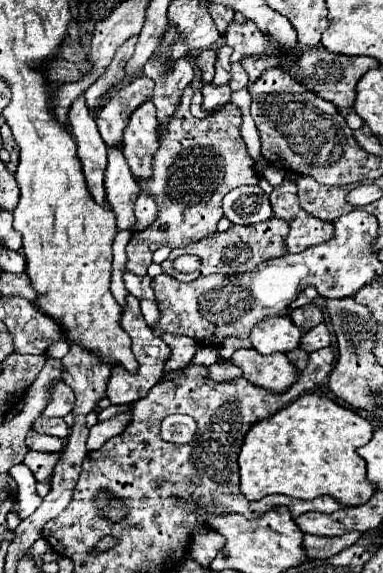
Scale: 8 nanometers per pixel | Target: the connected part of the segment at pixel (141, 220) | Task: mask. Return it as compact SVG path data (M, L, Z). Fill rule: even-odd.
M142 190L136 200L136 224L132 226L132 230L144 230L146 226L150 226L157 216L157 206L154 198L148 196L148 192Z

